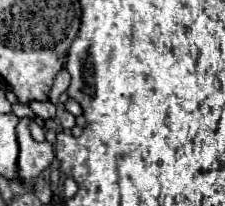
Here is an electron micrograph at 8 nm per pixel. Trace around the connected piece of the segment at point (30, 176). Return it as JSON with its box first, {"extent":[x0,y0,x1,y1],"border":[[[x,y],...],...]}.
{"extent":[16,118,54,186],"border":[[[24,118],[20,120],[16,134],[18,134],[18,144],[20,144],[20,156],[18,156],[18,166],[20,166],[20,180],[28,186],[34,184],[38,174],[46,170],[52,160],[54,160],[54,148],[48,142],[36,142],[30,136],[30,120]]]}

